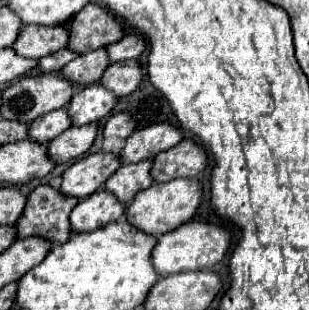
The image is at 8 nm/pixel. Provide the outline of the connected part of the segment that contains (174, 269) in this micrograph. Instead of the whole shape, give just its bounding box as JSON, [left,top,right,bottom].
[153,222,231,274]

